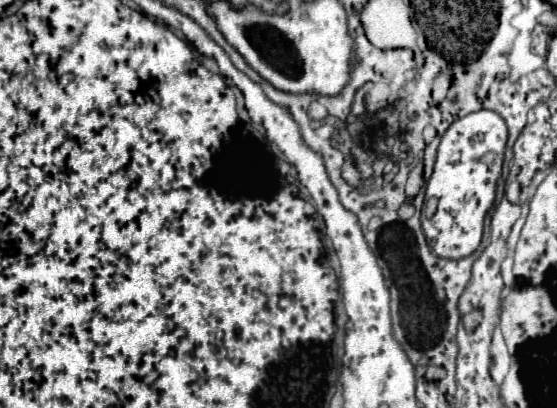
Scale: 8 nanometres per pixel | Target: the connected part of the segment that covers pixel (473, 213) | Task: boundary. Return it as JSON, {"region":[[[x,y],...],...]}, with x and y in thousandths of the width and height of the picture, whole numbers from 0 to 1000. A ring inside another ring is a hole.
{"region":[[[880,270],[837,279],[797,324],[776,436],[765,451],[765,485],[783,480],[786,510],[783,525],[758,549],[765,588],[786,627],[822,637],[862,603],[869,529],[890,485],[890,441],[901,422],[908,343],[908,299]]]}

